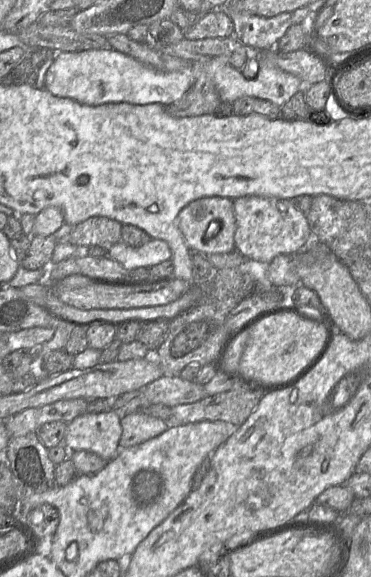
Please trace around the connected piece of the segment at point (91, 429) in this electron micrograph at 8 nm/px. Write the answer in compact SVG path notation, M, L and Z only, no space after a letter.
M119 411L85 412L67 423L64 445L69 452L91 451L110 461L120 451L121 435Z

